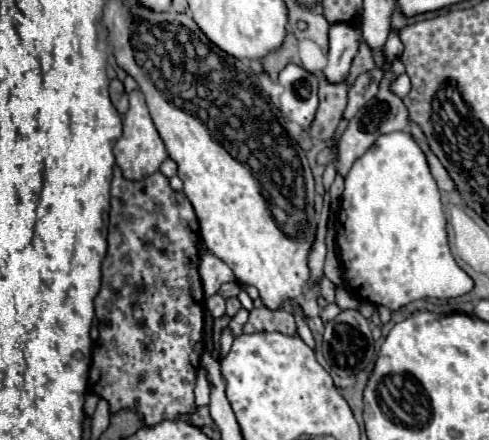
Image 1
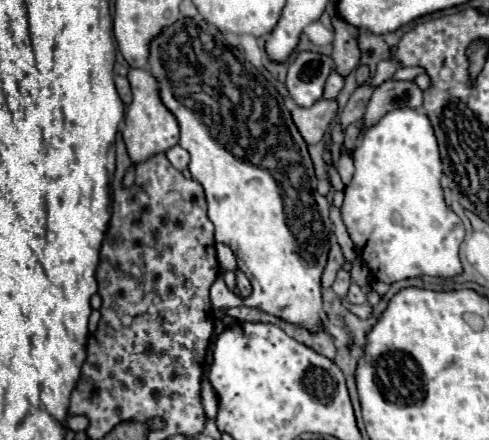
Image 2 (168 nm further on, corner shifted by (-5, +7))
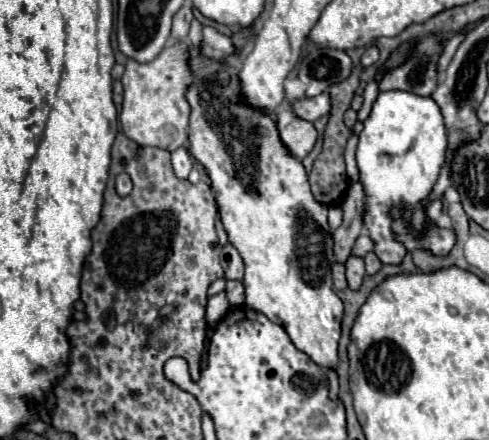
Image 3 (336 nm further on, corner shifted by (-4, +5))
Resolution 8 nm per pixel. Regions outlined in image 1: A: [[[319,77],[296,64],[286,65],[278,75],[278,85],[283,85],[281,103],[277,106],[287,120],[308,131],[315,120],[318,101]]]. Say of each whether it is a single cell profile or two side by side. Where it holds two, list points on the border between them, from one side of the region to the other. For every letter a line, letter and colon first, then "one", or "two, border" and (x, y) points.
A: one

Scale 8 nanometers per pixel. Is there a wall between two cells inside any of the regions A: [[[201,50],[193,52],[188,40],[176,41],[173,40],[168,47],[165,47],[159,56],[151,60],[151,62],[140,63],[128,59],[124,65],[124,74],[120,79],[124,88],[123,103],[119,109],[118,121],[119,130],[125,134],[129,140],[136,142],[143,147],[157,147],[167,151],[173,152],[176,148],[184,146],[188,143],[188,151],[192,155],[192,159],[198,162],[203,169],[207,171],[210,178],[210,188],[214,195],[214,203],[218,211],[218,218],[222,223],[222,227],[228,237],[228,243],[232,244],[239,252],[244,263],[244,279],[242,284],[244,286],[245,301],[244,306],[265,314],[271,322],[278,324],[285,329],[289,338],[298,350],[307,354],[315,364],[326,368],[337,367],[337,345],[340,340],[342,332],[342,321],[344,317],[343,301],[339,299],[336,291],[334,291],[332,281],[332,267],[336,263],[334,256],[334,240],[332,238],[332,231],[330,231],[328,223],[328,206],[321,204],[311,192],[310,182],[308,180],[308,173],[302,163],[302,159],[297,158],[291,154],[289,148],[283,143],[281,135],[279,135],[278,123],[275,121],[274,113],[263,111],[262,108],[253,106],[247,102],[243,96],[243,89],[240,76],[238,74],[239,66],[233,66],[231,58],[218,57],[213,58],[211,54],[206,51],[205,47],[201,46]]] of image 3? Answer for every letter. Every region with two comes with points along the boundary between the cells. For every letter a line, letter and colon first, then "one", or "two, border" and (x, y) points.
A: two, border (190, 46), (186, 63), (191, 82), (184, 91), (189, 106), (188, 142)

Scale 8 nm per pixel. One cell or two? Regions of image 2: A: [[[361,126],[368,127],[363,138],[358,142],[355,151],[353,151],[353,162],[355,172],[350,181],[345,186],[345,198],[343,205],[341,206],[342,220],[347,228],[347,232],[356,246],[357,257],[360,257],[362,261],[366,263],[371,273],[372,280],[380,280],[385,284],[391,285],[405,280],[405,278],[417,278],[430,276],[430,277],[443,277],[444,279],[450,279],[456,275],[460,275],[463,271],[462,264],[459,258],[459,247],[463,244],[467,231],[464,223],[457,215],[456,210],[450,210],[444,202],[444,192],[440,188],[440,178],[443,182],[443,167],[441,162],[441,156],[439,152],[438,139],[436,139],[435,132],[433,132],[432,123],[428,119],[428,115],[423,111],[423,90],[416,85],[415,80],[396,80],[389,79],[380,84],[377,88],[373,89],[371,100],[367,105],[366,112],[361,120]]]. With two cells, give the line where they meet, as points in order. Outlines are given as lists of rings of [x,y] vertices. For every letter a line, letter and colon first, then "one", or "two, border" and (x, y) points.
A: two, border (422, 109), (408, 106), (396, 107), (368, 127)

